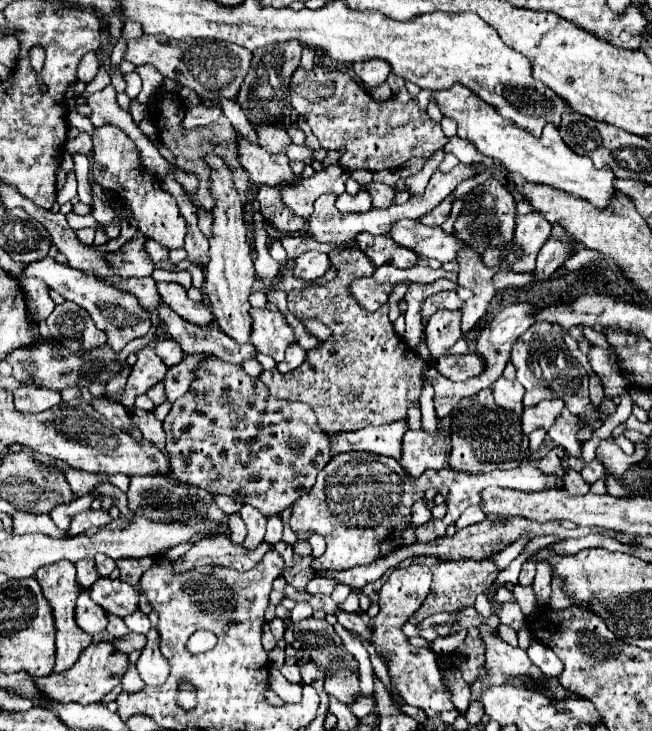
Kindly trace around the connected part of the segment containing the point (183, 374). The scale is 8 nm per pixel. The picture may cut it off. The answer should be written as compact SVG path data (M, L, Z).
M208 353L190 355L190 357L186 357L180 365L168 369L168 373L166 373L166 377L164 377L164 385L166 385L166 395L168 395L168 401L170 401L170 403L176 401L178 397L186 395L186 391L188 391L190 385L192 385L192 381L196 379L194 371L196 371L198 365L200 365L204 359L208 359L208 357L212 357L212 355L208 355Z

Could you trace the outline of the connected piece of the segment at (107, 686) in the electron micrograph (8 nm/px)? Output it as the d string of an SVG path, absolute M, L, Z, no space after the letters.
M92 643L80 653L80 659L68 671L52 673L48 677L38 677L34 679L34 685L50 701L56 701L56 703L74 701L74 703L90 705L90 703L98 703L106 693L110 693L118 685L118 679L124 675L126 669L128 669L128 657L116 651L112 643Z

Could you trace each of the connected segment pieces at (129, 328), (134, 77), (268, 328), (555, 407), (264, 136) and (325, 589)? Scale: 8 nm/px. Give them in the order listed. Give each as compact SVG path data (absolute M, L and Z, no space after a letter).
M44 257L40 261L30 263L22 275L42 279L50 289L58 291L64 299L72 299L74 303L84 307L90 313L94 325L106 333L106 337L108 337L106 343L112 347L114 353L120 353L132 339L146 335L150 329L150 311L146 311L132 293L118 291L116 287L110 287L110 285L98 281L96 277L88 277L82 271L64 267L64 265L56 263L52 257Z
M134 71L134 73L124 75L124 79L126 79L126 95L128 95L130 99L136 99L138 93L140 93L140 89L142 89L142 79L140 79L140 75Z
M252 309L252 319L252 343L256 351L270 355L276 363L280 363L284 359L286 347L298 343L292 327L286 323L280 311L272 313L268 309Z
M560 399L542 401L536 407L524 407L524 413L522 413L524 435L528 435L534 429L550 429L562 409L564 409L564 403Z
M258 127L256 129L258 135L258 143L260 147L264 147L266 151L286 151L286 147L290 145L290 137L286 135L284 129L278 127Z
M314 577L312 579L312 583L308 583L308 587L306 587L306 591L308 593L322 593L322 595L332 595L332 591L334 591L334 587L338 585L338 581L334 581L334 579L326 579L326 577Z

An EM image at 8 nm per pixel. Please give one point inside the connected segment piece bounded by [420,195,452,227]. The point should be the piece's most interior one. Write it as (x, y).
(440, 214)

